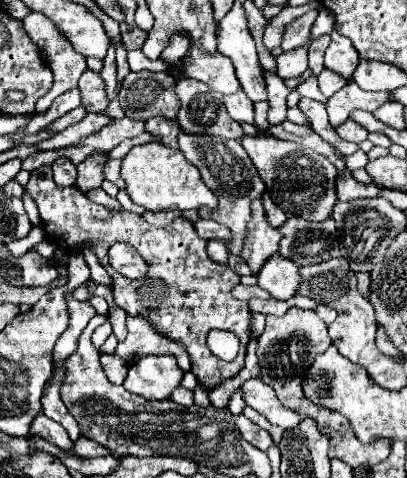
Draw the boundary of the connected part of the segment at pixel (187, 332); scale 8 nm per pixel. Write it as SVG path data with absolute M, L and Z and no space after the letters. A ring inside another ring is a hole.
M40 166L32 170L26 188L38 204L42 228L46 228L46 240L66 252L80 252L86 246L94 248L94 254L112 278L112 292L116 304L130 316L146 318L162 336L184 346L190 356L190 372L196 376L198 384L204 390L214 390L222 386L244 368L252 314L248 302L240 302L232 296L232 288L240 282L240 276L230 266L220 266L210 260L210 256L206 254L208 242L196 234L194 226L188 220L178 218L166 228L154 228L138 214L124 210L120 214L112 214L110 210L104 210L104 206L94 204L76 186L58 186L52 180L50 166ZM116 240L126 242L138 250L138 254L148 264L146 276L130 280L110 266L108 248L116 244ZM212 328L230 330L240 338L240 354L236 356L236 360L222 362L208 350L206 334Z

